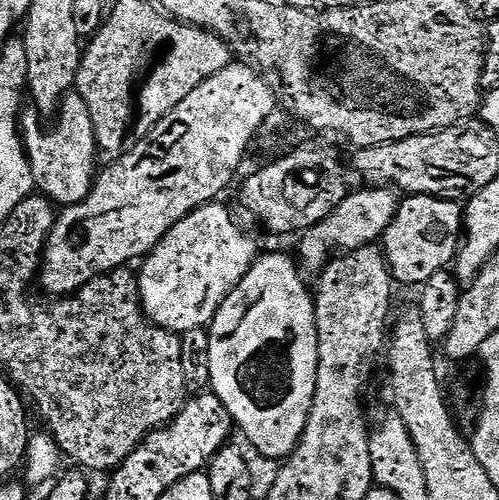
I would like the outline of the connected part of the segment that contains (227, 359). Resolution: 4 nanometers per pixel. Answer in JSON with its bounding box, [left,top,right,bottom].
[209,251,317,461]

